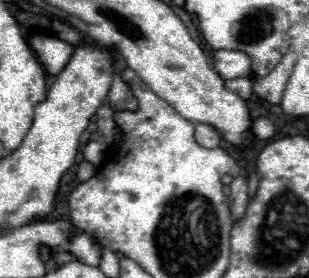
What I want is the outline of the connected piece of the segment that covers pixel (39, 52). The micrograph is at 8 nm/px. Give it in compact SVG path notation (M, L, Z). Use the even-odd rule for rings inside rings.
M36 34L30 38L30 46L34 50L34 54L38 56L38 60L42 62L44 70L52 76L58 76L58 72L62 72L62 68L68 64L74 46L52 36L52 34Z

